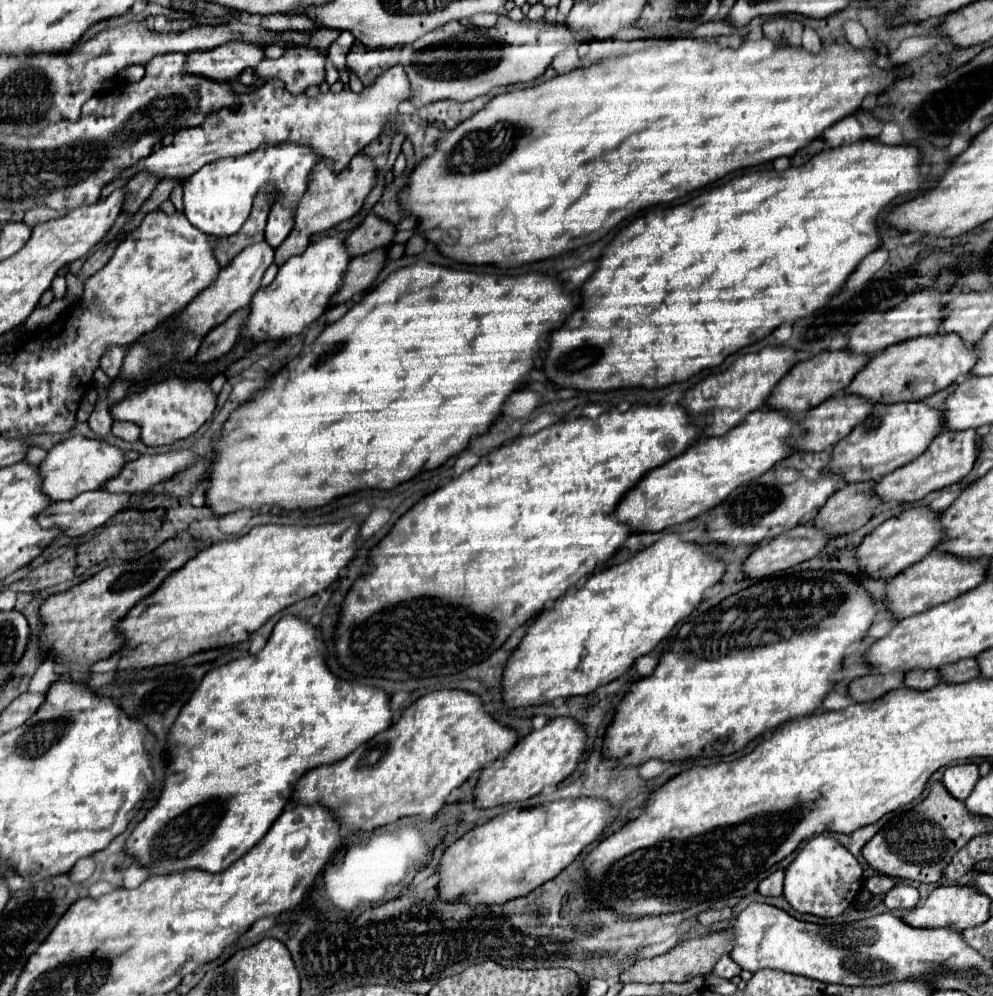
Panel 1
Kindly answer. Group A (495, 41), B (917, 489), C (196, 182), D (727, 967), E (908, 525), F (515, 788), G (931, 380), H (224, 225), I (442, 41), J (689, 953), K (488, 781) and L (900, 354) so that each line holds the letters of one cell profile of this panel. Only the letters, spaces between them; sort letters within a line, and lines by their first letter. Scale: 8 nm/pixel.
A I
B
C H
D
E
F K
G L
J

